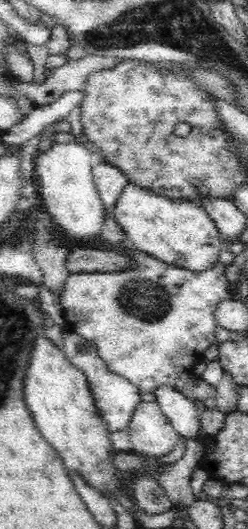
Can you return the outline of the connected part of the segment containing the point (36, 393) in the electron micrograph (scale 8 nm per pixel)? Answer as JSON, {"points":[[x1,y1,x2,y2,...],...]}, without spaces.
{"points":[[42,333,33,342,33,351,30,354,30,359,28,359,28,370,24,377,22,391,24,392,24,403,28,412,31,413,34,424,46,442,63,459,66,469,79,471,83,479,96,489,116,491,116,487,122,485,122,477,116,473,116,468,110,464,108,457,114,452,112,445,110,445,110,438,108,438,106,422,102,420,102,416,96,410,87,378,80,369,72,365,63,349,58,348,52,340,46,338]]}

